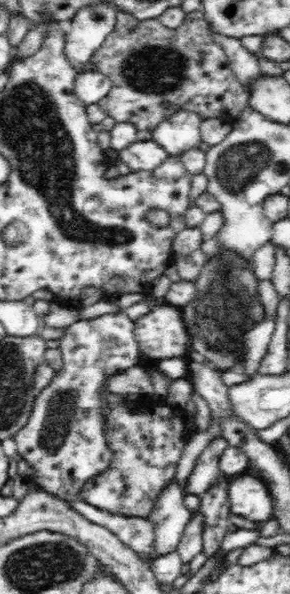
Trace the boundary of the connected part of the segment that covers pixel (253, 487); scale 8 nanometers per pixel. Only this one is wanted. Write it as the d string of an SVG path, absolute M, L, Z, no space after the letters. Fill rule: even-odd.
M247 472L231 477L227 483L230 513L255 524L274 518L270 490L260 477Z

